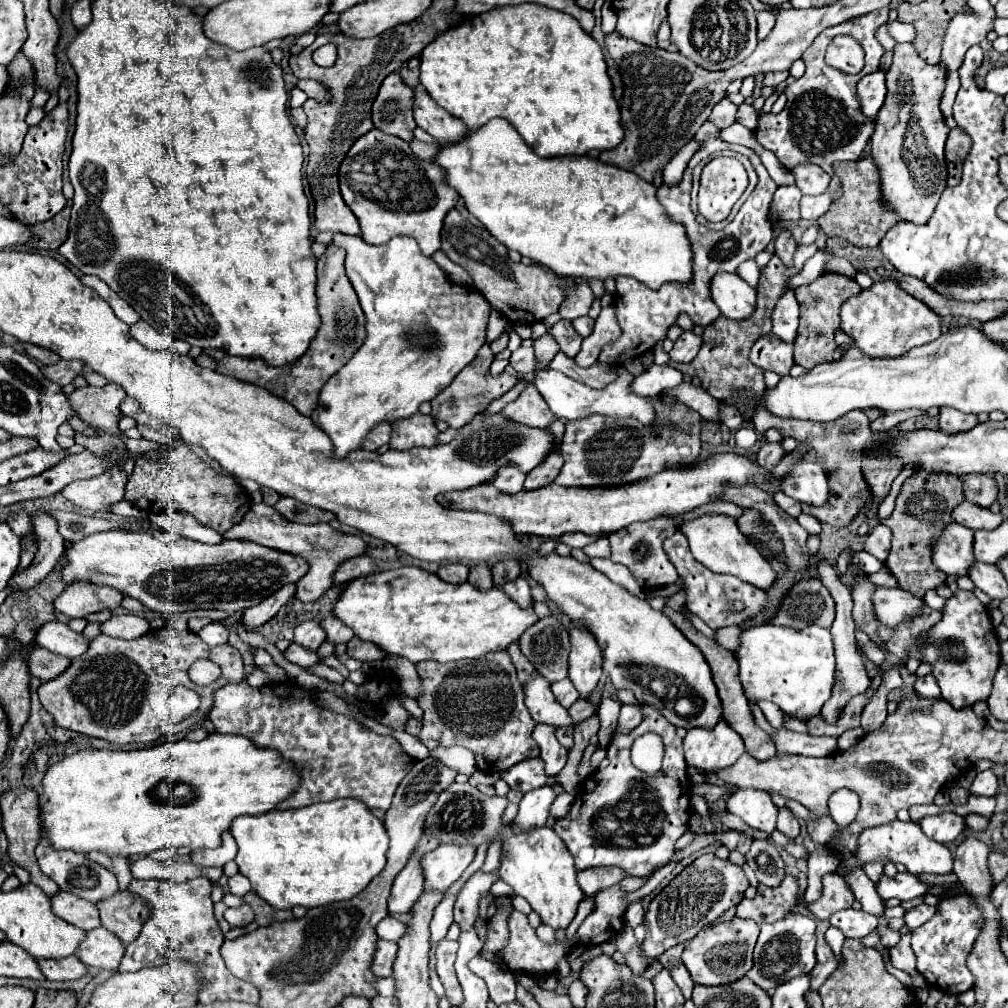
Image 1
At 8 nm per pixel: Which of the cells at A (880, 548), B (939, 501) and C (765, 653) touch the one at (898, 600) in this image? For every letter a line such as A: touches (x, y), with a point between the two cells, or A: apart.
A: apart
B: touches (911, 593)
C: apart

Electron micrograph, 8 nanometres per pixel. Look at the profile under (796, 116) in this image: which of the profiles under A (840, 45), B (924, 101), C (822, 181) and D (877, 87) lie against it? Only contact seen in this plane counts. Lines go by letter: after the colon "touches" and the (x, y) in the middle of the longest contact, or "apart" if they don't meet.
A: touches (837, 68)
B: touches (874, 129)
C: touches (813, 163)
D: touches (858, 97)

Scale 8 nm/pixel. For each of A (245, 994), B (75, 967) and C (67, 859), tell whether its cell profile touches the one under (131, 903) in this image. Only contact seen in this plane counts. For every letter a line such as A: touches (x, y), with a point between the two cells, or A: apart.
A: touches (146, 919)
B: apart
C: touches (108, 897)

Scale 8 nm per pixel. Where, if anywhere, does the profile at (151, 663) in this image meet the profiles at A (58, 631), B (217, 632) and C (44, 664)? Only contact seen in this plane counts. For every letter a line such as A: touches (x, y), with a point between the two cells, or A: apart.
A: touches (84, 653)
B: touches (209, 644)
C: touches (58, 675)

